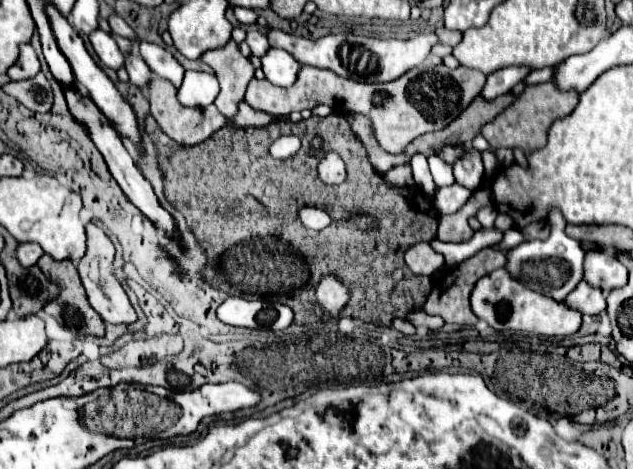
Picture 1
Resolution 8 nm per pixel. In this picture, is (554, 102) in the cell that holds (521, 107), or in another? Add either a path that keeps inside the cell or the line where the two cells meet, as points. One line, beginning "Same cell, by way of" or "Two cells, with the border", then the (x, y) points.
Same cell, by way of (537, 101)

